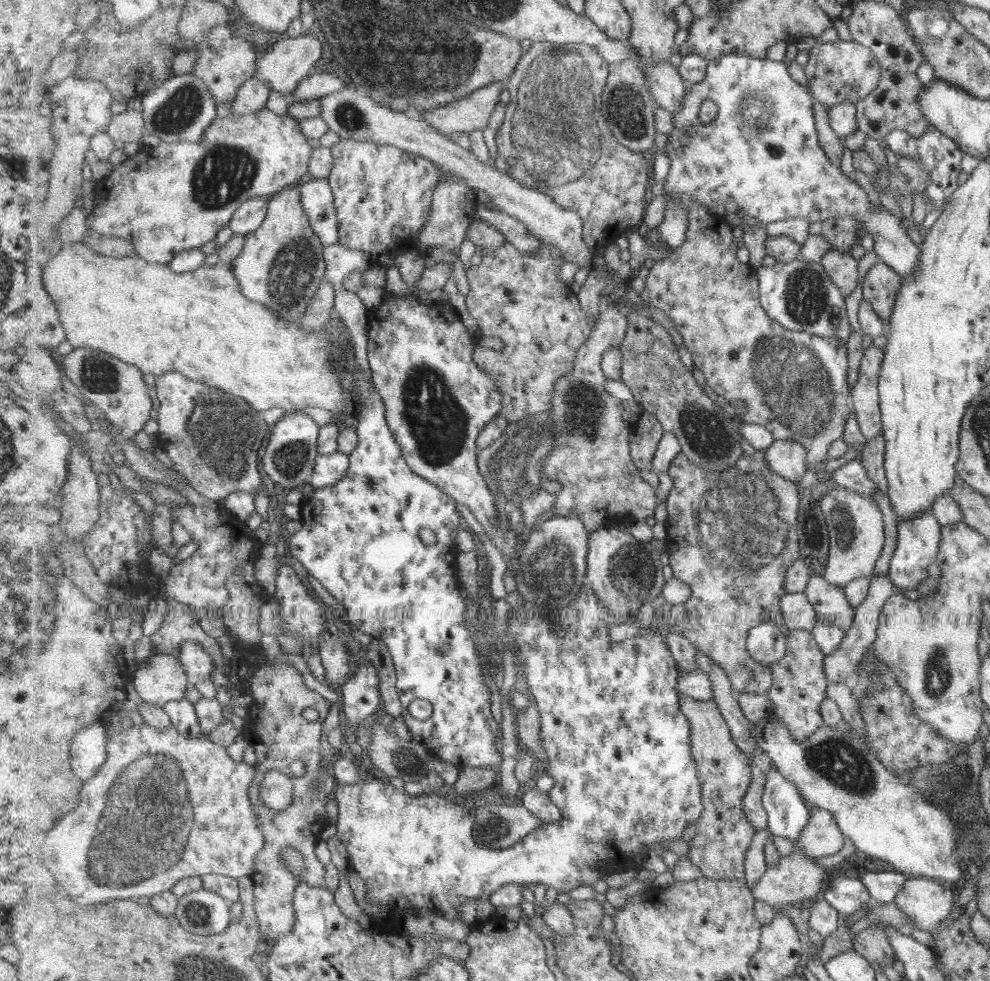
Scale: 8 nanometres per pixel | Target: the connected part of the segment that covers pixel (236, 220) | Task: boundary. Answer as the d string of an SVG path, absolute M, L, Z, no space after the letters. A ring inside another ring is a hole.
M259 196L245 201L229 224L233 234L247 236L256 232L268 216L268 201L269 198Z

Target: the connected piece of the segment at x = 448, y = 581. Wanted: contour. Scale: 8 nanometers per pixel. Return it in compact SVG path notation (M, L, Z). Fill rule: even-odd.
M356 367L355 385L361 394L362 405L355 429L359 445L350 454L347 474L333 486L314 489L294 512L302 528L291 536L289 552L344 606L348 620L356 628L365 633L367 618L367 633L387 643L396 666L405 736L421 742L443 761L461 762L461 769L465 766L473 766L473 769L493 767L499 774L498 767L503 764L503 756L497 750L501 726L493 720L493 696L486 687L481 655L477 654L477 644L466 622L469 607L461 591L461 580L456 576L459 551L455 530L460 528L462 519L455 508L456 501L432 481L413 472L405 460L404 451L389 428L385 401L375 387L372 371L363 372L363 368ZM423 528L435 533L434 545L423 544ZM417 699L432 705L432 715L425 721L415 721L409 714L409 704Z

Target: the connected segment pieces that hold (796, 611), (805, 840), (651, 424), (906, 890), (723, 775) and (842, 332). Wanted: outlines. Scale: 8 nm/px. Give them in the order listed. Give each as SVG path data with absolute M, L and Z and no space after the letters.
M785 593L780 602L785 624L790 630L803 629L813 631L821 621L818 612L806 593Z
M813 807L809 825L803 830L798 849L813 858L837 858L847 838L829 810Z
M637 405L637 409L630 412L631 418L627 418L627 421L629 422L633 462L641 470L655 471L653 459L655 459L655 453L666 430L650 409Z
M909 876L895 893L893 904L915 924L915 929L930 932L947 918L955 896L954 887L945 883Z
M681 695L680 710L691 724L691 754L697 762L696 772L704 782L704 804L707 808L696 824L688 858L701 867L705 877L745 882L747 849L758 832L753 820L745 814L745 792L751 784L751 762L734 740L732 730L714 700L697 701Z
M800 256L788 263L765 264L757 272L760 277L760 299L763 308L773 320L781 323L785 328L792 328L799 332L809 332L809 334L815 336L842 339L846 342L853 336L853 325L847 318L847 304L845 304L844 293L833 283L822 261L809 261Z

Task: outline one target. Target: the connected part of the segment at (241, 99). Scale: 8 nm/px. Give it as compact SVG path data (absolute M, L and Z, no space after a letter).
M250 78L237 93L231 104L231 112L245 115L265 109L269 92L271 92L269 81L265 83L263 79Z

